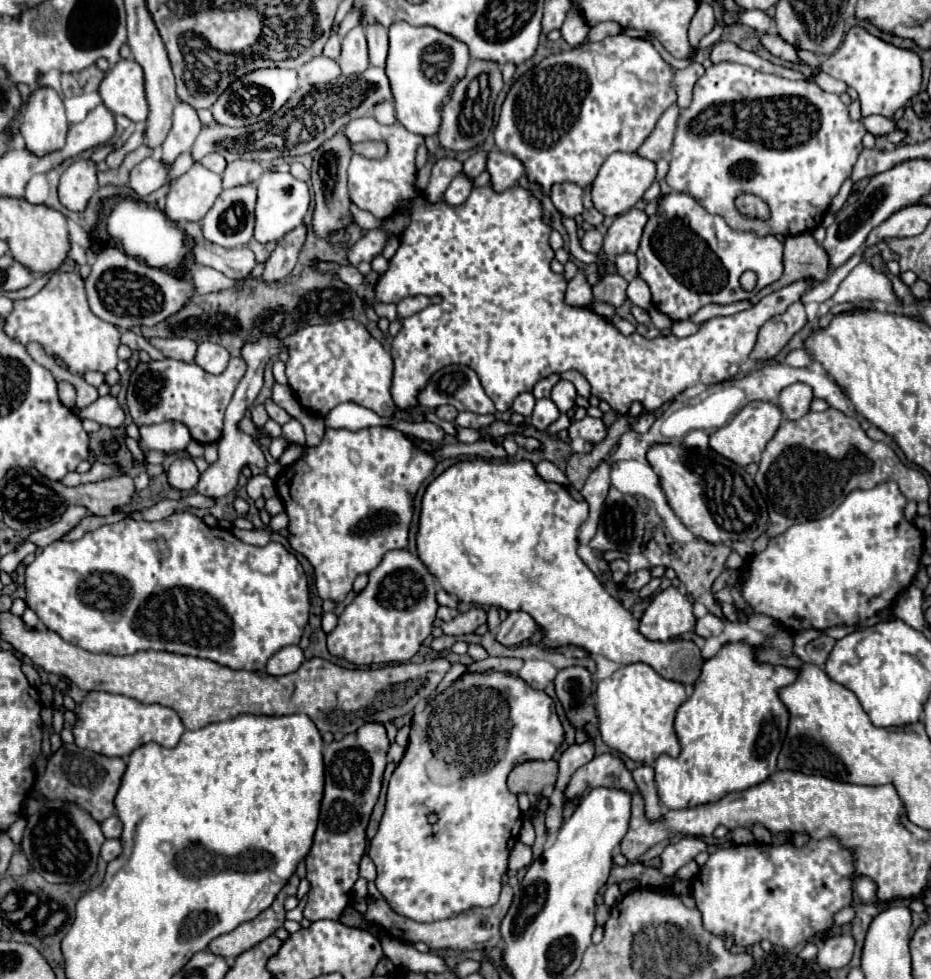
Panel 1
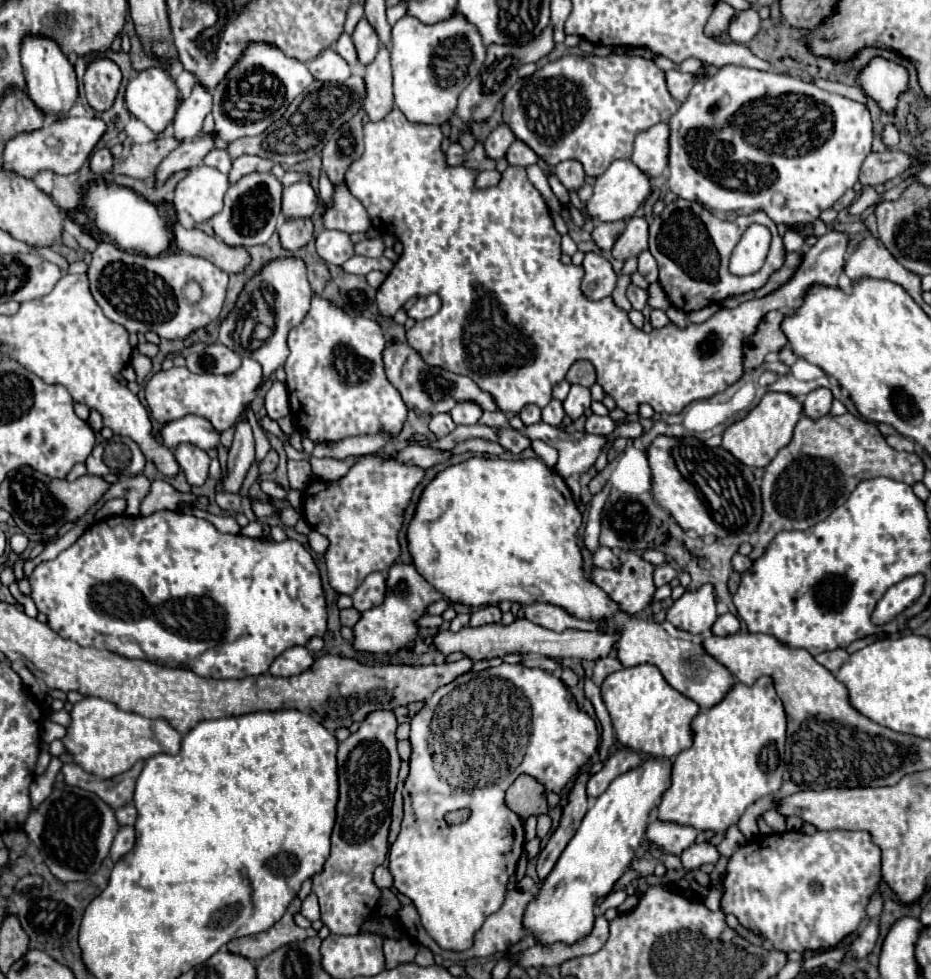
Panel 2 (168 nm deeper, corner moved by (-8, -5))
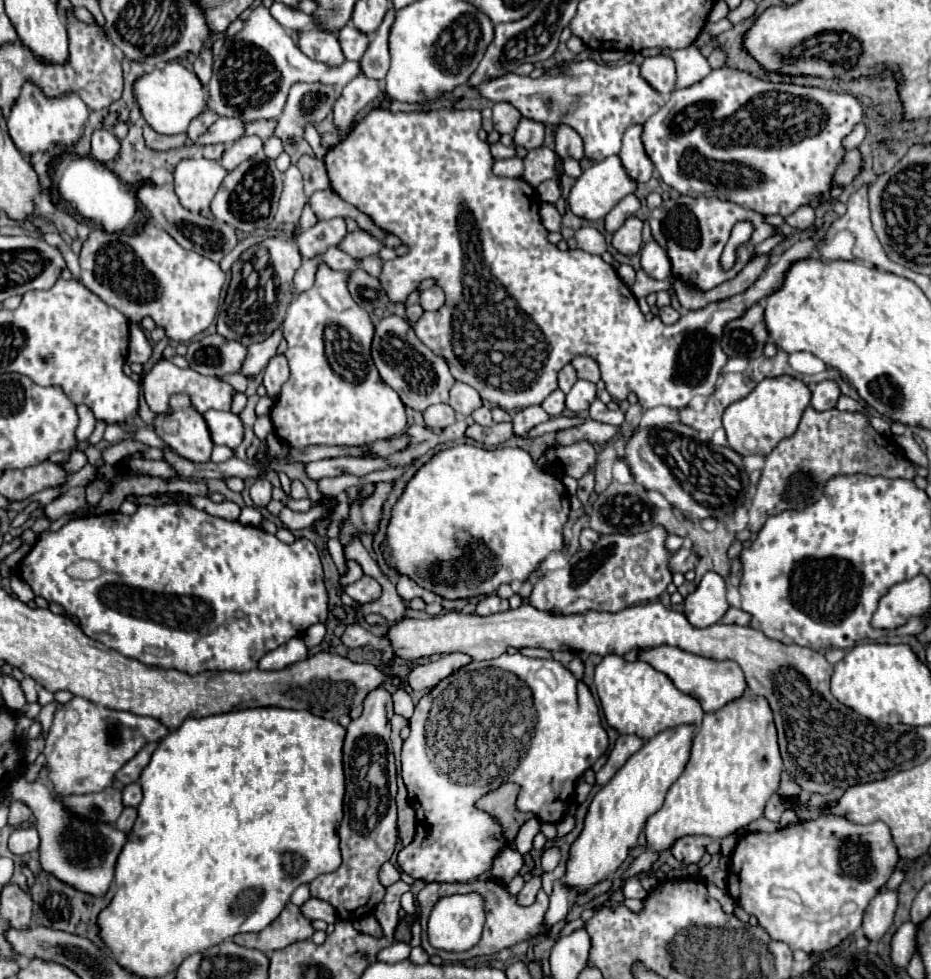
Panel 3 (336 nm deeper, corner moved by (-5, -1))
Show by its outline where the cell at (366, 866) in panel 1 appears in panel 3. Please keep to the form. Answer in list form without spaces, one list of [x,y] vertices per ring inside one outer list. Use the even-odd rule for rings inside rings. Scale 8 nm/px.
[[[386,861],[384,865],[382,865],[382,869],[380,869],[380,883],[384,885],[384,887],[388,887],[388,885],[392,885],[392,883],[396,883],[400,879],[400,873],[398,873],[398,869],[390,863],[390,861]]]

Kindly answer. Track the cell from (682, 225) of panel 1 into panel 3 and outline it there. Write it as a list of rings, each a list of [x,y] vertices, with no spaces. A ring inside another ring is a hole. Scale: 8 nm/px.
[[[678,195],[676,199],[664,201],[662,207],[654,209],[650,213],[650,227],[652,227],[652,235],[654,239],[668,251],[668,257],[672,261],[672,271],[676,277],[682,277],[684,281],[692,283],[694,287],[706,291],[712,289],[732,277],[738,275],[738,271],[754,257],[752,249],[754,245],[762,243],[764,239],[768,239],[774,231],[772,225],[768,225],[764,221],[764,215],[744,209],[740,205],[734,205],[732,201],[722,201],[718,197],[688,197],[688,195]],[[738,221],[750,221],[754,227],[754,233],[750,237],[750,241],[746,241],[744,245],[738,247],[738,257],[732,269],[724,271],[720,267],[720,255],[724,251],[724,245],[730,239],[730,231]]]

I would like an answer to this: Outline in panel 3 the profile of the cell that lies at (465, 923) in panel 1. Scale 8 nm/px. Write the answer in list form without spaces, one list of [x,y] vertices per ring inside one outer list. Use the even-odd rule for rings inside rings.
[[[472,881],[472,883],[466,883],[466,885],[452,885],[452,883],[428,883],[418,895],[416,895],[416,901],[420,903],[420,915],[422,915],[422,947],[428,955],[440,955],[444,961],[450,961],[450,963],[458,963],[458,961],[464,961],[464,959],[472,959],[472,957],[482,957],[482,955],[492,955],[492,953],[498,953],[518,941],[524,941],[524,939],[534,939],[534,937],[540,937],[540,935],[548,935],[550,933],[550,925],[544,923],[544,915],[548,911],[548,895],[544,891],[538,891],[536,895],[536,901],[530,905],[530,907],[520,907],[516,903],[516,897],[510,895],[506,891],[504,885],[498,885],[494,881]],[[456,893],[478,893],[482,895],[484,899],[484,913],[486,913],[486,923],[484,923],[484,933],[480,937],[480,941],[468,949],[468,951],[462,951],[462,953],[448,953],[448,951],[438,951],[434,949],[430,943],[428,943],[428,935],[426,935],[426,921],[428,921],[428,911],[432,907],[434,901],[440,901],[442,897],[446,895],[456,895]]]

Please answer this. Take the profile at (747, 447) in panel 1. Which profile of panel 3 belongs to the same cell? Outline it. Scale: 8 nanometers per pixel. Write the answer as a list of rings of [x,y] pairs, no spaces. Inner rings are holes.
[[[790,375],[762,379],[744,399],[732,403],[724,411],[722,421],[730,447],[740,455],[768,455],[782,439],[790,437],[796,431],[804,409],[810,405],[810,399],[812,393],[800,379],[794,379]]]

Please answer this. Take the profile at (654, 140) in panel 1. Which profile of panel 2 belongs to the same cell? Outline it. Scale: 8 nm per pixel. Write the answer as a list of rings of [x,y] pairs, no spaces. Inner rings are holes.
[[[657,123],[643,131],[635,139],[631,161],[647,173],[647,177],[659,177],[669,165],[669,125]]]

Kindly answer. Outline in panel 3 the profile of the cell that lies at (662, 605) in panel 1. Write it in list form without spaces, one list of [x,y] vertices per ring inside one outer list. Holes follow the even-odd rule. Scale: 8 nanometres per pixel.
[[[714,571],[706,573],[696,591],[684,599],[684,613],[688,621],[694,627],[708,627],[718,623],[730,609],[726,593],[724,577]]]

